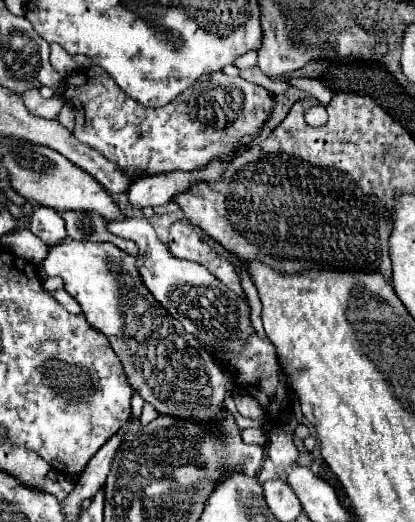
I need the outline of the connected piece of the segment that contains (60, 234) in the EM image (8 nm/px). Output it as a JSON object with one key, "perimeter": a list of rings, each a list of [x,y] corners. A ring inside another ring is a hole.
{"perimeter":[[[38,208],[30,218],[30,230],[48,246],[56,246],[66,238],[64,220],[52,208]]]}

